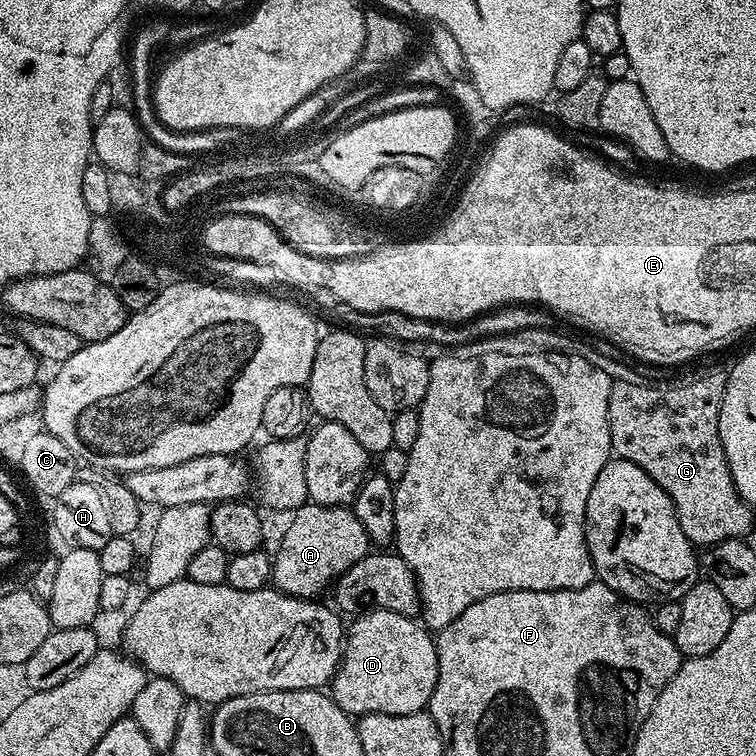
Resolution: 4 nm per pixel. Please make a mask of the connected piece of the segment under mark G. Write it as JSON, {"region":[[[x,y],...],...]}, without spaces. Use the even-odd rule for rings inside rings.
{"region":[[[721,370],[721,372],[708,372],[705,376],[696,376],[693,380],[686,381],[685,384],[668,382],[663,386],[656,382],[639,382],[640,384],[635,384],[632,380],[619,380],[619,378],[616,378],[613,379],[612,389],[610,390],[608,425],[610,426],[610,442],[612,443],[613,453],[619,459],[634,462],[634,466],[646,470],[646,474],[650,474],[650,478],[654,478],[654,482],[658,482],[658,486],[662,486],[662,490],[667,494],[674,506],[676,517],[682,526],[682,534],[686,534],[686,538],[694,546],[701,546],[700,544],[715,546],[723,540],[738,540],[747,537],[749,535],[747,532],[752,528],[753,509],[740,497],[738,490],[734,486],[734,478],[730,474],[730,466],[726,462],[726,454],[722,450],[722,438],[718,434],[718,418],[722,410],[722,398],[724,397],[727,381],[728,374],[724,370]]]}

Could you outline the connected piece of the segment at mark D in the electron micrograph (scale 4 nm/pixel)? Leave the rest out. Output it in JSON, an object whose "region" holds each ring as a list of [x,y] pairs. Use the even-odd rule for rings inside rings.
{"region":[[[375,608],[373,612],[365,612],[357,615],[353,624],[349,623],[346,628],[344,637],[344,656],[340,659],[340,664],[336,667],[336,673],[332,676],[330,685],[330,695],[336,705],[343,712],[347,712],[353,718],[369,716],[377,712],[378,714],[414,714],[415,712],[423,712],[428,707],[430,698],[434,694],[434,686],[438,682],[438,654],[436,653],[436,641],[433,633],[419,619],[411,616],[403,616],[402,614],[394,614],[390,610],[382,610]]]}

